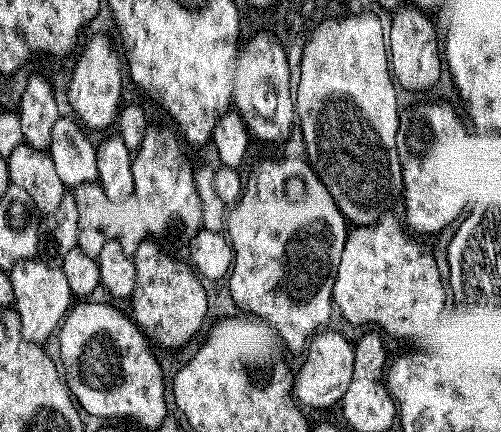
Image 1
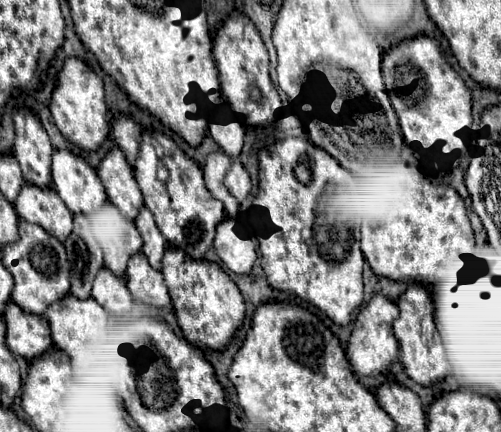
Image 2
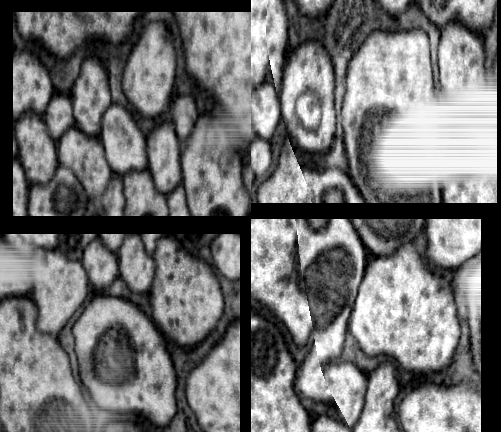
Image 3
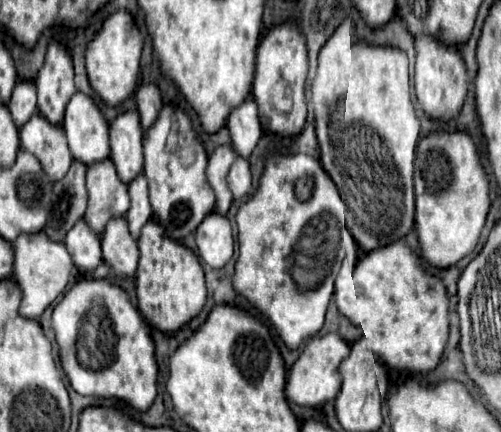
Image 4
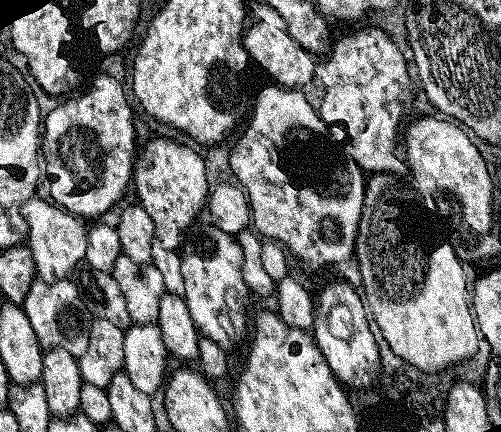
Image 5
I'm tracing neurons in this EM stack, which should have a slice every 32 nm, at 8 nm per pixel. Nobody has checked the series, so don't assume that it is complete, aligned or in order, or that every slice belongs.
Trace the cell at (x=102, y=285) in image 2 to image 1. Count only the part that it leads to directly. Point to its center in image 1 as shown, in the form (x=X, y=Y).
(x=81, y=272)

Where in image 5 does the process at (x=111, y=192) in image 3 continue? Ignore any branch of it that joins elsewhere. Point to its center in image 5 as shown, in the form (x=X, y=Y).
(x=103, y=298)

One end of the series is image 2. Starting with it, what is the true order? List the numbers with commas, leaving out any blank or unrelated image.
2, 4, 5, 3, 1

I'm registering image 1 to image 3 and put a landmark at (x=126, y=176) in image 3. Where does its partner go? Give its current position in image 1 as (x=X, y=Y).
(x=78, y=188)

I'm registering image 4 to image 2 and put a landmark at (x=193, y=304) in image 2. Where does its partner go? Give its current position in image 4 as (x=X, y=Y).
(x=157, y=280)

